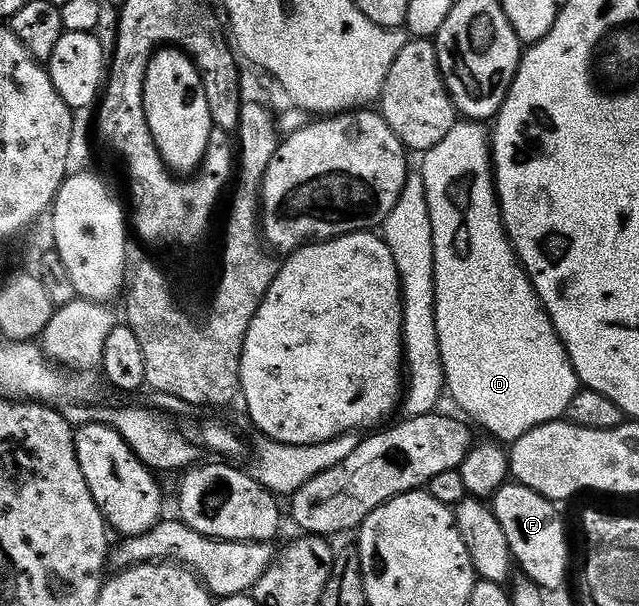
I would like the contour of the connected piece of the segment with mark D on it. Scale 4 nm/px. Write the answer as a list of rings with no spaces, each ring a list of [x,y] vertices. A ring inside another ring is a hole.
[[[455,121],[452,129],[448,129],[448,133],[444,133],[444,138],[441,141],[436,141],[436,145],[432,145],[432,149],[424,152],[421,159],[420,174],[424,181],[424,193],[428,201],[428,217],[432,221],[436,337],[440,345],[440,361],[446,378],[444,391],[448,399],[450,395],[451,401],[463,411],[461,414],[471,424],[479,423],[486,430],[483,432],[489,433],[495,440],[513,441],[536,425],[563,418],[568,409],[568,401],[572,401],[572,397],[577,393],[580,384],[572,369],[572,361],[568,357],[548,313],[542,307],[542,302],[538,300],[534,286],[530,283],[530,279],[522,267],[522,262],[518,260],[518,254],[515,253],[514,246],[510,243],[502,224],[502,214],[498,208],[498,194],[494,191],[494,168],[490,162],[490,131],[487,124],[482,121]]]

